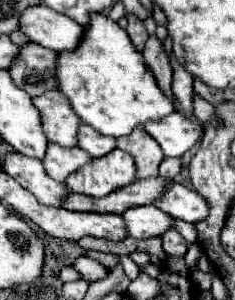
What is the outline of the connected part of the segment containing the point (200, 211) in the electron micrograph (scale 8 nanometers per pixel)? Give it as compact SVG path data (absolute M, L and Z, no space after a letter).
M172 183L164 193L164 197L158 199L154 205L164 213L176 219L184 219L188 223L198 223L206 219L206 213L208 213L206 199L192 189L186 189L180 183Z

